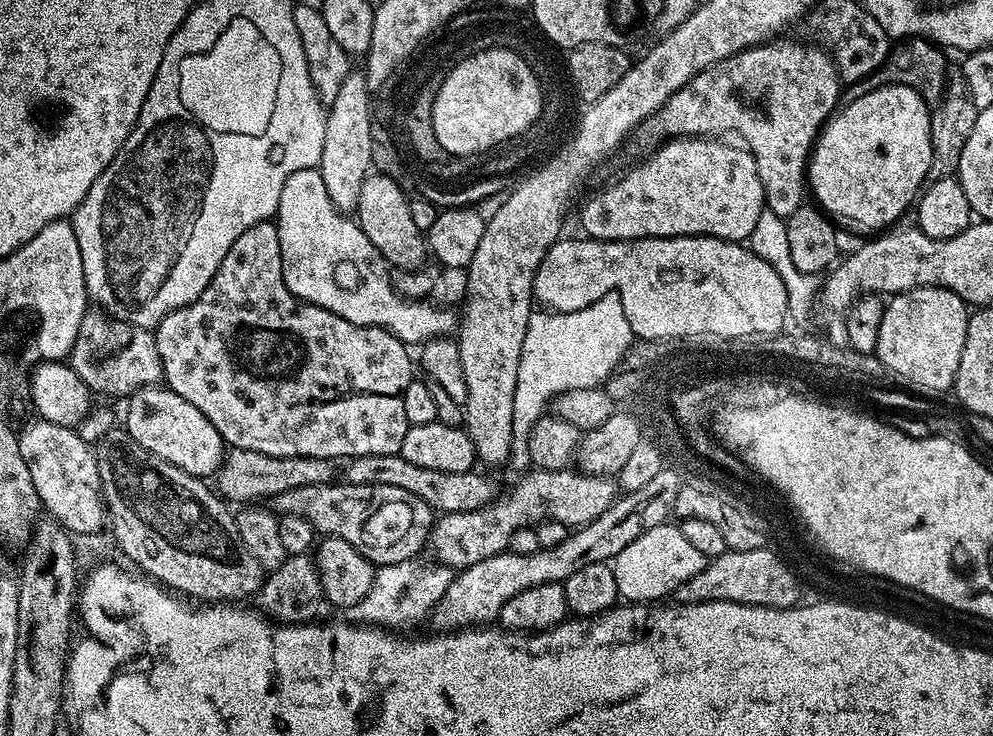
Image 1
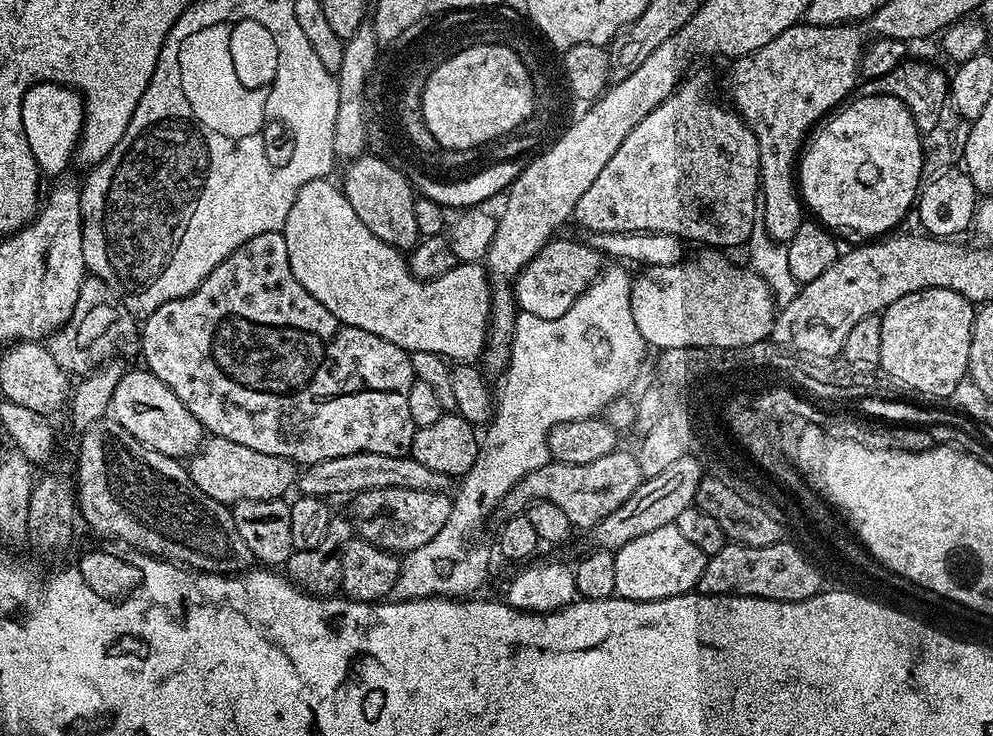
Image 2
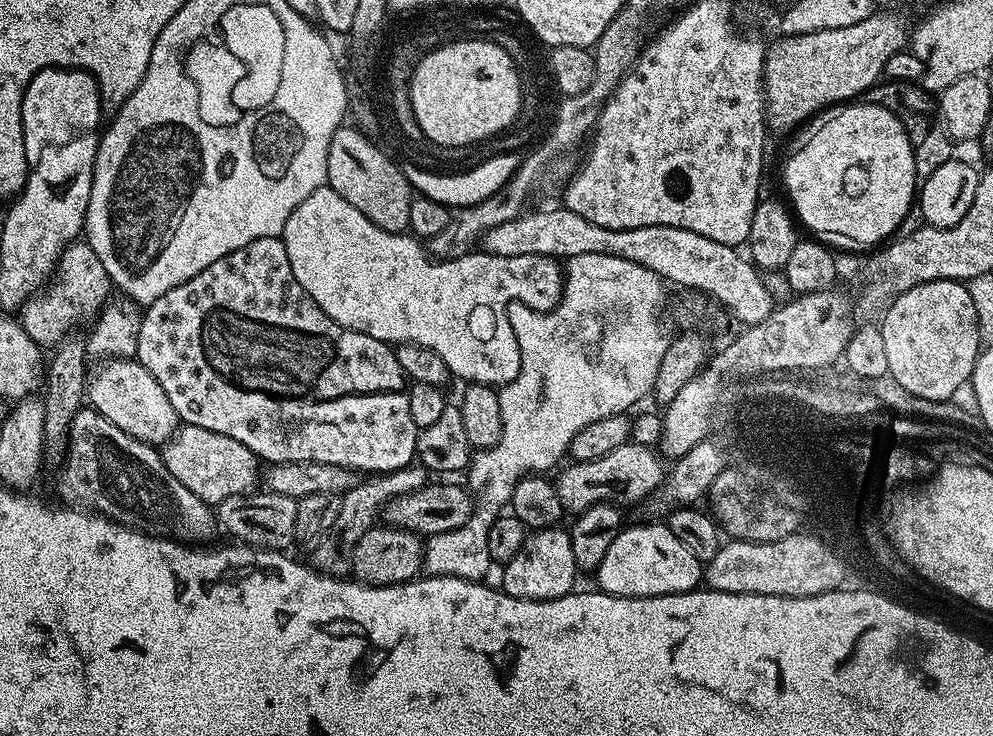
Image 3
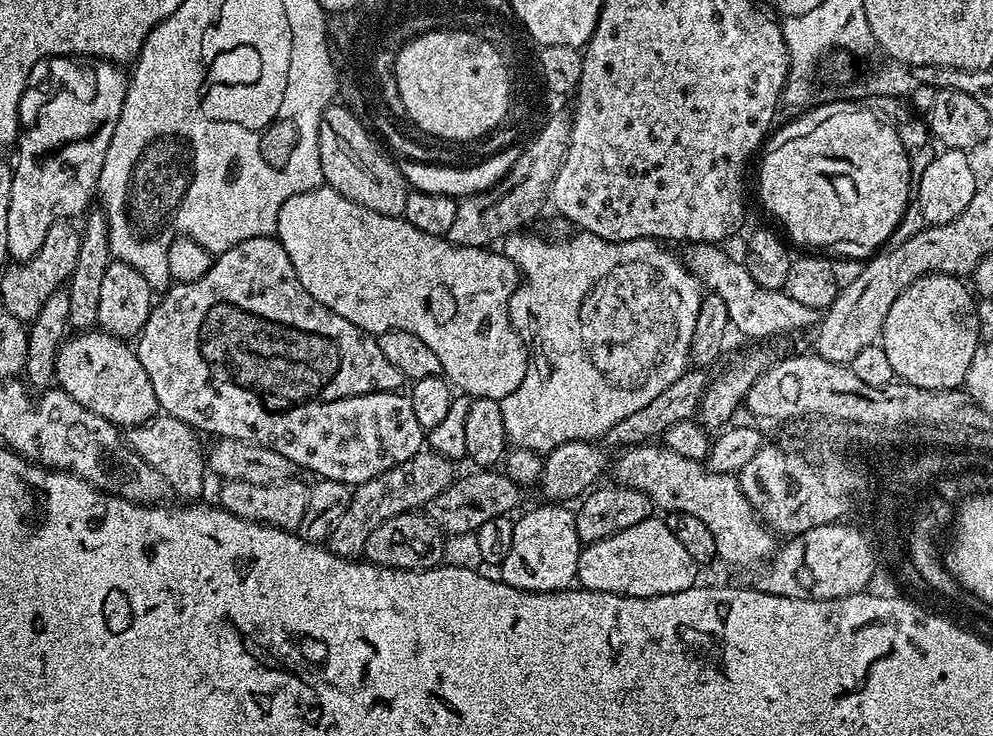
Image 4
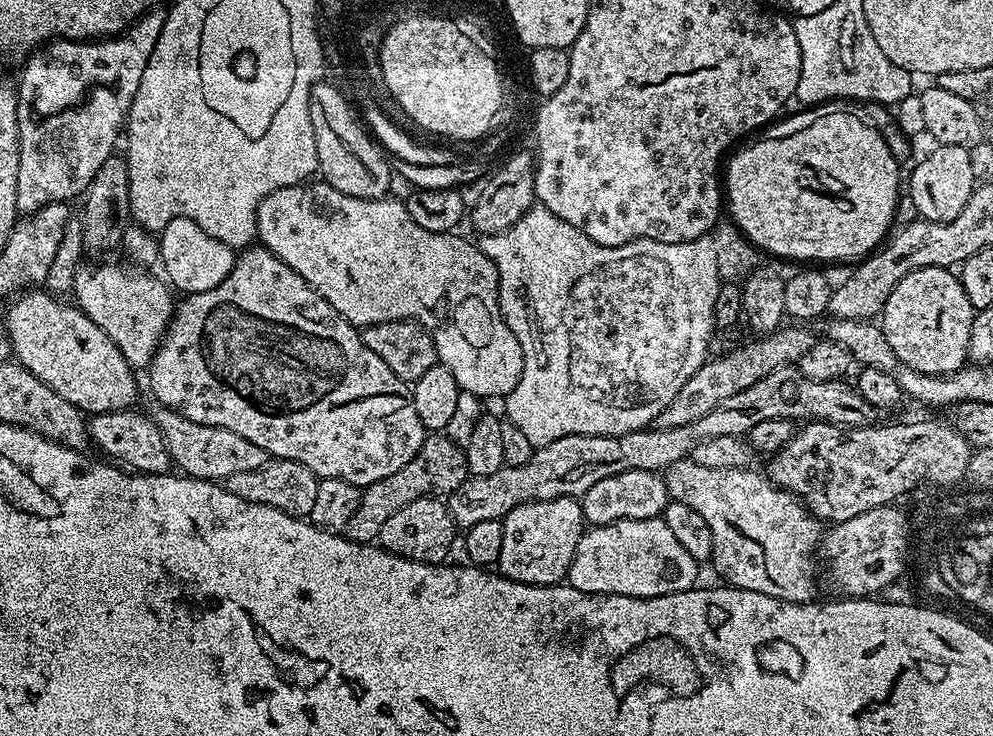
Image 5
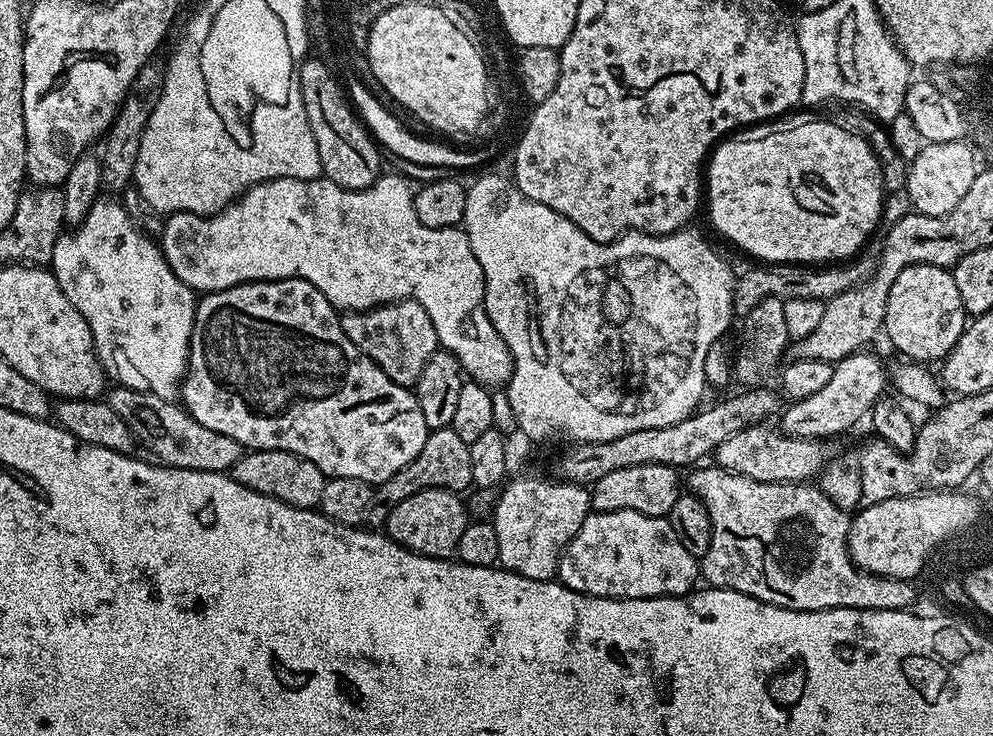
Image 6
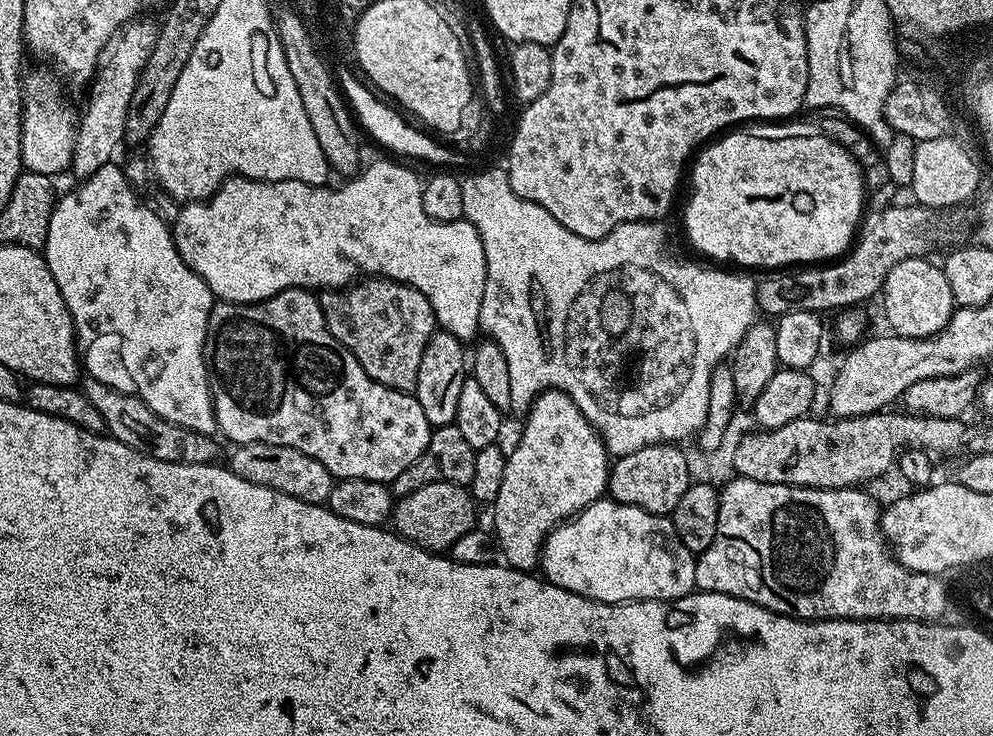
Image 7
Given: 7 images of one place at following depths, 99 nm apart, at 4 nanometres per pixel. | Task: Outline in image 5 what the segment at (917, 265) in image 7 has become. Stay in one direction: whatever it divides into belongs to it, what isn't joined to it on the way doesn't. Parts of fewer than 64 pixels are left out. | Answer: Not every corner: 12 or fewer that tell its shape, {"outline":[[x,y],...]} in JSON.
{"outline":[[919,268],[890,290],[882,327],[908,368],[948,376],[976,317],[959,275]]}

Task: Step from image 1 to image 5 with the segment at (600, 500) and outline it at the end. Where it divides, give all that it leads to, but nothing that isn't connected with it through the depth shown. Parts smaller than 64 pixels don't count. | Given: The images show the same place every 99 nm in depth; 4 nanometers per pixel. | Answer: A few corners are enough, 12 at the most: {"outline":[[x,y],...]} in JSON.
{"outline":[[691,458],[671,502],[714,534],[725,585],[791,604],[816,592],[822,522],[747,467]]}

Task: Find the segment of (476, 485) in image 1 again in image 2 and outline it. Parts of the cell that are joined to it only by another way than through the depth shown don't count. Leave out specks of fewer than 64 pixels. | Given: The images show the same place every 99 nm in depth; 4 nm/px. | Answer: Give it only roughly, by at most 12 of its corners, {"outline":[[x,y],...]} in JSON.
{"outline":[[359,452],[301,467],[299,495],[391,488],[448,492],[410,454]]}

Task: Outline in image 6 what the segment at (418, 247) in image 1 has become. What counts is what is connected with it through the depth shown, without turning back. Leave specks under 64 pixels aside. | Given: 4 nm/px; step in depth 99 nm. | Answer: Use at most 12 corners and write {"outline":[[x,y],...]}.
{"outline":[[322,59],[299,67],[323,179],[350,192],[381,149]]}

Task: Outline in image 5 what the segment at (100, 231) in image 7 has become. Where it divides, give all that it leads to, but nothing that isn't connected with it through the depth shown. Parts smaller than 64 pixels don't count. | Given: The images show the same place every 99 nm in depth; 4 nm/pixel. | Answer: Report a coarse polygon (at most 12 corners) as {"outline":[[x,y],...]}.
{"outline":[[81,267],[80,311],[122,350],[151,365],[173,293],[151,271]]}

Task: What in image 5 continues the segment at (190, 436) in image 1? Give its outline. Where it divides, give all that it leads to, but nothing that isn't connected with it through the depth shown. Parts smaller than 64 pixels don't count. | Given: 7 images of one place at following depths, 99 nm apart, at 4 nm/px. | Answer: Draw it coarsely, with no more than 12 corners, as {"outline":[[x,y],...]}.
{"outline":[[47,290],[8,308],[15,363],[85,414],[123,412],[136,376]]}

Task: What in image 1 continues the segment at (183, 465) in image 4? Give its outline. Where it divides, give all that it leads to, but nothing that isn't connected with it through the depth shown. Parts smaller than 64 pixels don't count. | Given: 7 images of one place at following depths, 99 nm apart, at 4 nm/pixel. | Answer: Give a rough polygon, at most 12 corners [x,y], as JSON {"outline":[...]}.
{"outline":[[232,448],[218,492],[248,506],[330,484],[326,458],[271,456]]}

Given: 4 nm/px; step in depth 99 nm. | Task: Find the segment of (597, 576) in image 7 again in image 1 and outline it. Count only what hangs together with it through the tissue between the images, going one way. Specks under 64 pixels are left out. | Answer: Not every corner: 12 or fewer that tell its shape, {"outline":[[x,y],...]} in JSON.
{"outline":[[675,523],[611,561],[617,593],[660,602],[706,563]]}

